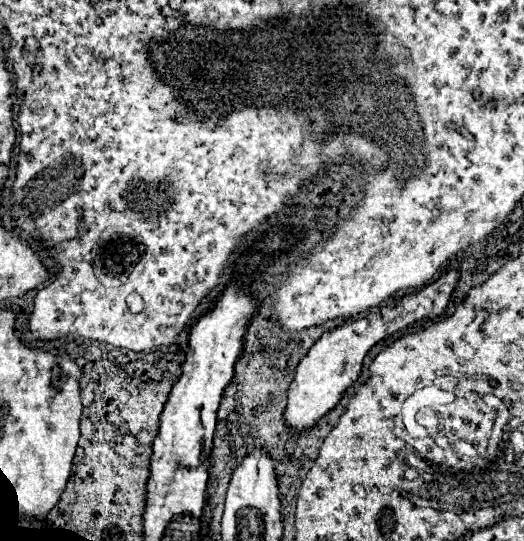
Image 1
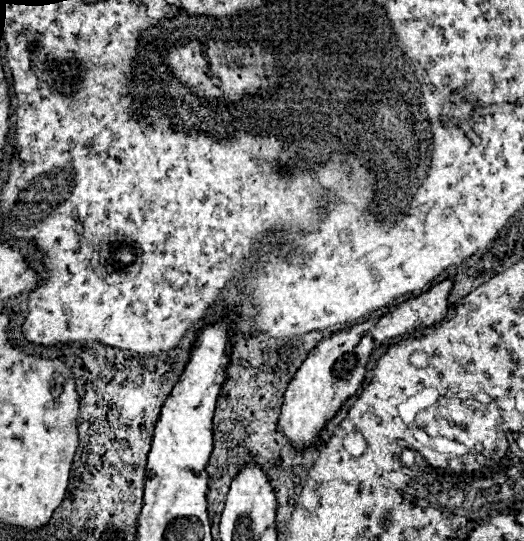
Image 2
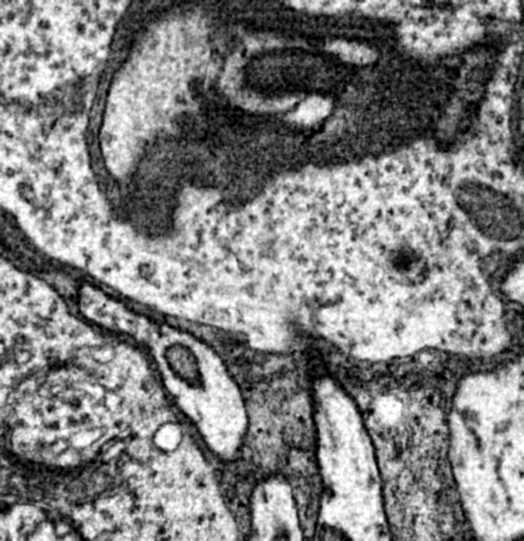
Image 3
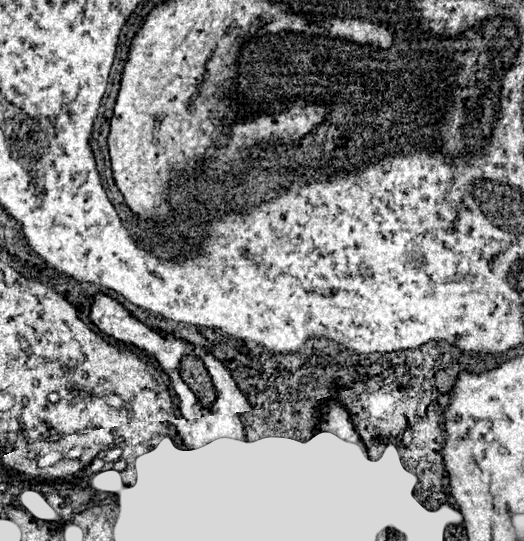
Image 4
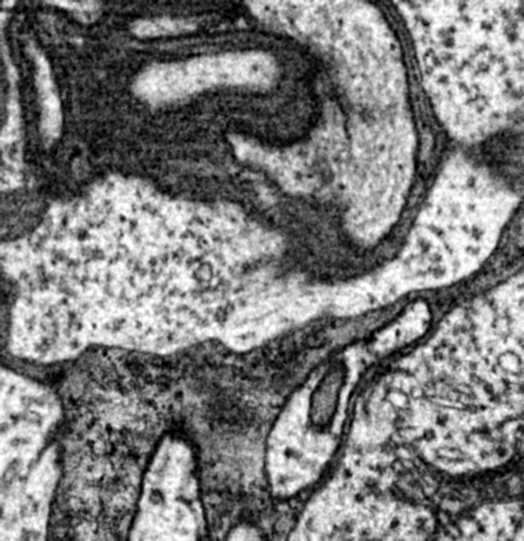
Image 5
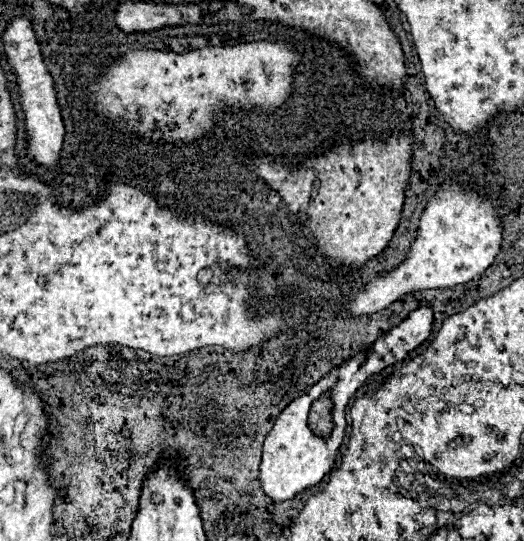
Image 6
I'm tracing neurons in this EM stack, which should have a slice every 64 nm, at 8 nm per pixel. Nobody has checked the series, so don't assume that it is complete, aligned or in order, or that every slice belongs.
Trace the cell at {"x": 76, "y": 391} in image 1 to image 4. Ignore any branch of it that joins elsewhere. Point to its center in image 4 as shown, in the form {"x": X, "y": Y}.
{"x": 506, "y": 451}

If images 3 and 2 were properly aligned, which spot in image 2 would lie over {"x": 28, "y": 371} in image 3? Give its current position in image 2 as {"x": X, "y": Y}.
{"x": 494, "y": 378}

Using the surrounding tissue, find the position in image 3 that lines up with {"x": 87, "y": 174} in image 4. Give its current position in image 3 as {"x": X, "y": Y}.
{"x": 78, "y": 169}

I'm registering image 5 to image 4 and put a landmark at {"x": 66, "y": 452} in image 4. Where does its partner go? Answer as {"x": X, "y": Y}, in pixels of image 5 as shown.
{"x": 447, "y": 449}

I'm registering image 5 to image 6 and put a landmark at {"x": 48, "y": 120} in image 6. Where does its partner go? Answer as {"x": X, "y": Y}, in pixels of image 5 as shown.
{"x": 49, "y": 120}

